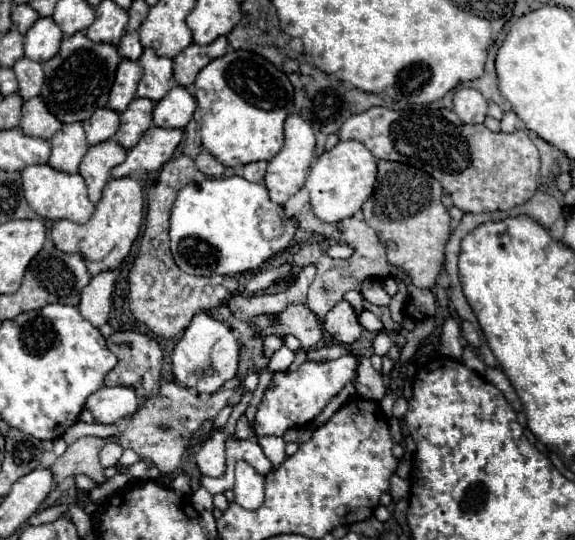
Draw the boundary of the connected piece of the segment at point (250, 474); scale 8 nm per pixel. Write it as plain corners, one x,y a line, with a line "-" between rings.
244,461
236,463
234,495
234,501
244,509
258,509
264,503
264,477

